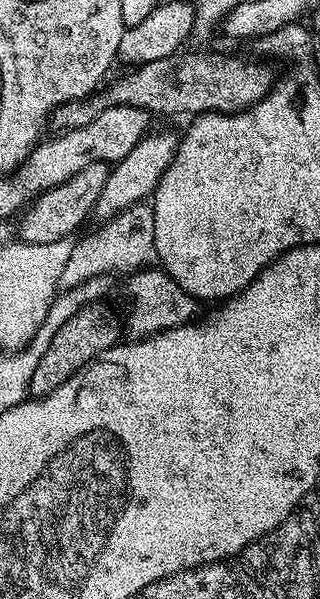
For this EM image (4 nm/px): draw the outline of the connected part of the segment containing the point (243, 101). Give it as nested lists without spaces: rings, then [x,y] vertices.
[[[188,51],[185,55],[182,54],[175,53],[168,57],[162,57],[158,61],[141,63],[134,70],[131,70],[134,72],[130,75],[126,75],[112,84],[109,82],[103,88],[104,92],[101,90],[99,93],[89,95],[87,99],[75,99],[66,105],[57,107],[50,116],[51,126],[53,123],[56,126],[55,130],[60,133],[82,129],[82,125],[90,125],[90,121],[94,121],[94,117],[98,117],[98,113],[102,113],[107,107],[114,105],[130,105],[147,111],[153,116],[188,115],[187,117],[195,117],[205,115],[207,111],[235,113],[253,107],[255,103],[265,99],[272,89],[274,74],[272,75],[271,69],[263,67],[260,63],[255,63],[252,59],[235,59],[232,55],[211,55],[208,51]]]

